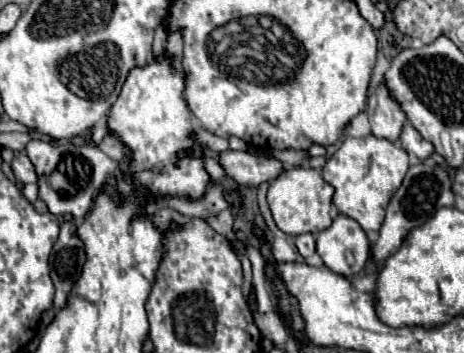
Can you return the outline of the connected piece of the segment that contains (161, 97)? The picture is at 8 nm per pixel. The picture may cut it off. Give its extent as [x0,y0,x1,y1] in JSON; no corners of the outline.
[107,57,209,199]

